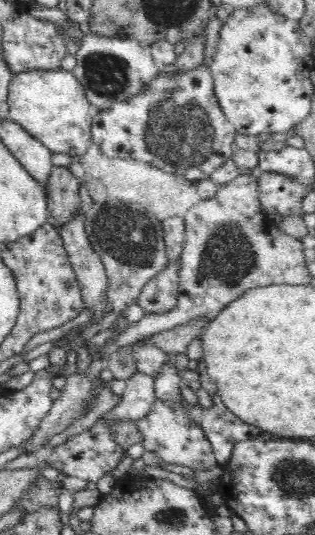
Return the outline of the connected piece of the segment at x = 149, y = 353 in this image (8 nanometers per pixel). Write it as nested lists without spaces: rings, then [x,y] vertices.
[[[150,336],[139,338],[128,349],[132,357],[134,372],[155,377],[163,362],[168,358]]]

